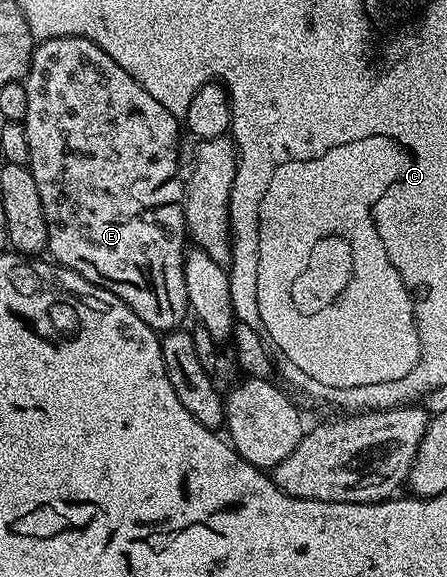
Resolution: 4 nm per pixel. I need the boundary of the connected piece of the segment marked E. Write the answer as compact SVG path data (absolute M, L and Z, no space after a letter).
M50 37L46 41L38 41L34 46L34 54L30 60L30 69L26 72L24 84L28 91L28 111L26 112L26 120L24 122L26 134L28 135L28 151L30 152L30 163L28 168L32 171L32 179L36 179L36 191L40 191L40 203L44 207L44 219L48 223L48 243L46 244L46 248L49 256L53 258L57 264L64 266L65 269L76 271L76 275L88 279L88 283L96 283L108 291L112 291L112 295L124 299L124 303L128 307L132 307L132 311L136 315L140 315L140 319L144 319L144 323L148 323L154 330L169 331L171 329L179 328L179 326L183 324L182 320L184 320L185 317L188 317L186 288L184 287L184 259L186 258L186 250L188 248L188 234L185 223L186 187L183 178L178 178L179 118L172 116L164 107L160 107L160 103L156 103L156 99L152 99L152 95L148 95L148 91L144 91L144 87L140 87L140 83L136 83L136 79L132 79L132 75L128 75L128 71L124 71L124 67L120 67L120 63L116 63L116 59L112 59L112 55L105 53L95 41L89 41L87 37Z

